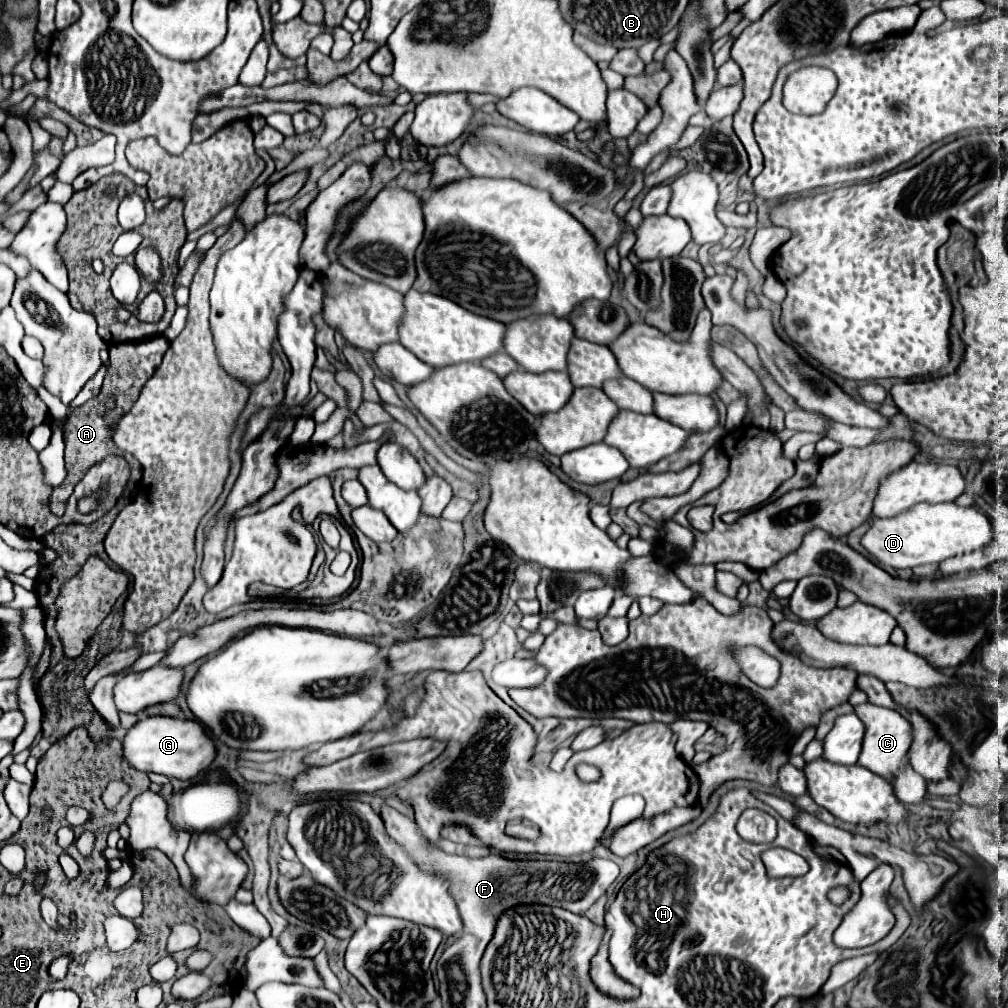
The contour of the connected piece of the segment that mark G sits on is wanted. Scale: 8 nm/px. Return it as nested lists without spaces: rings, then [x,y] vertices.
[[[138,717],[136,725],[122,737],[122,757],[138,771],[160,773],[176,779],[192,779],[214,761],[216,749],[198,721],[168,717]]]

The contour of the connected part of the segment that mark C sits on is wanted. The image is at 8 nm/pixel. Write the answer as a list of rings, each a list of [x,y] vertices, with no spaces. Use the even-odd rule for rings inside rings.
[[[872,703],[854,707],[854,713],[860,715],[866,725],[866,735],[864,735],[862,753],[860,753],[858,763],[880,777],[886,777],[886,779],[896,777],[902,771],[904,763],[908,761],[908,751],[910,751],[910,743],[912,743],[912,725],[898,711],[876,707]]]

